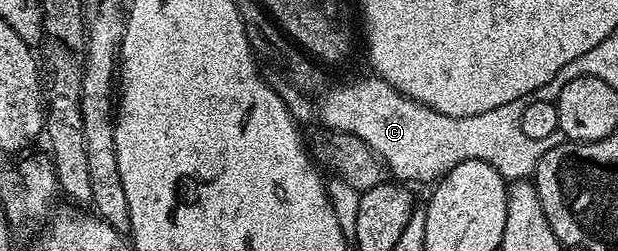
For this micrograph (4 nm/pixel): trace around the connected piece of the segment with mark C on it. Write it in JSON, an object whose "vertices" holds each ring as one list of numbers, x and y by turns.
{"vertices":[[371,78,332,87,323,96,320,119,325,124,321,124,332,131,345,131,366,141,366,145,370,145,372,152,384,162,385,168,397,175,393,175,397,180,409,184,431,184,454,169,454,165,473,159,494,165,505,181,528,181,535,176,538,161,542,161,550,149,558,149,561,142,556,137,534,141,522,133,520,122,528,99,498,105,498,109,490,109,490,113,455,119,414,101,384,79]]}

